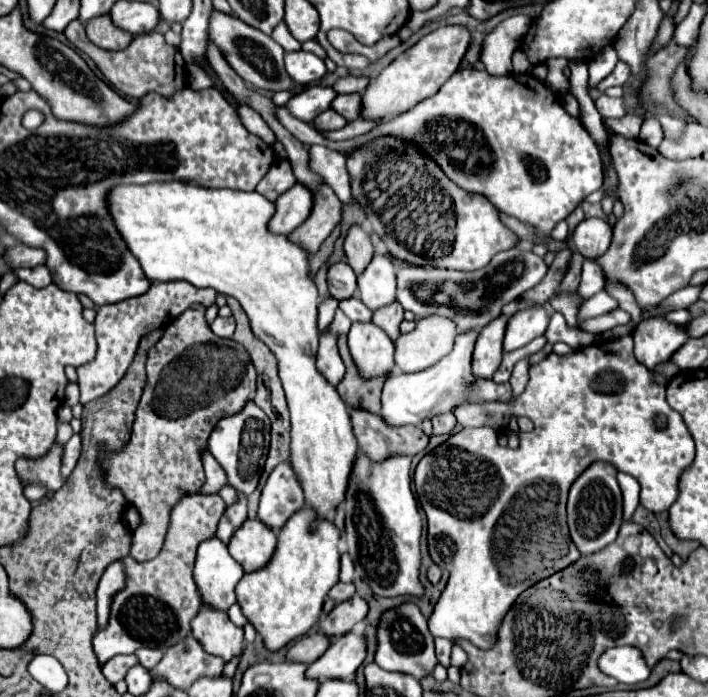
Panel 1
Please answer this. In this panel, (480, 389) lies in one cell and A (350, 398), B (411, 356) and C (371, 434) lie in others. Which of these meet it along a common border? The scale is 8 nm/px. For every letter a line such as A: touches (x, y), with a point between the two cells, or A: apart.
A: touches (380, 396)
B: touches (431, 365)
C: touches (395, 428)

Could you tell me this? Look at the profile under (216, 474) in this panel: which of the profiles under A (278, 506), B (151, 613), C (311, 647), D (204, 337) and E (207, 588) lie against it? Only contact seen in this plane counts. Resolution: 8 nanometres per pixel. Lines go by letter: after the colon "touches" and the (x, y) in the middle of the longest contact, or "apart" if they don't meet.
A: apart
B: touches (206, 494)
C: apart
D: touches (204, 470)
E: apart

